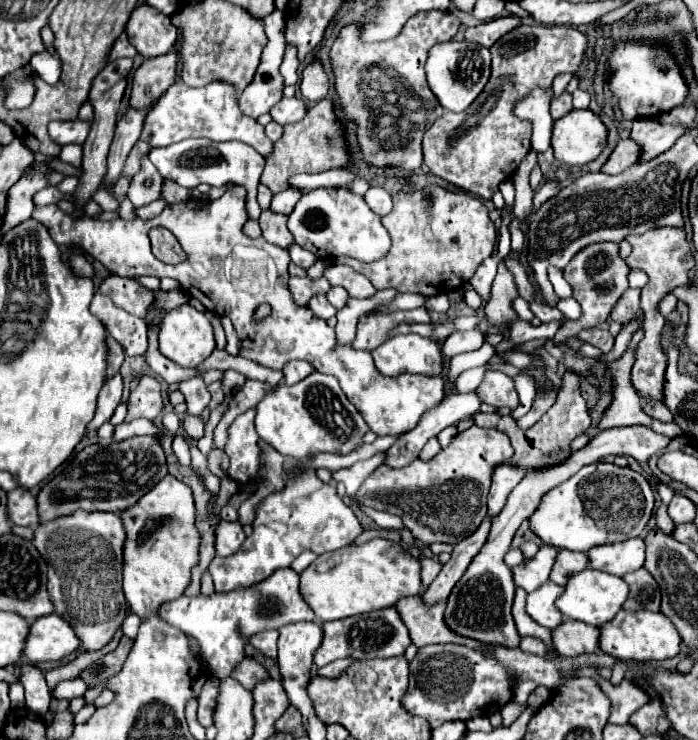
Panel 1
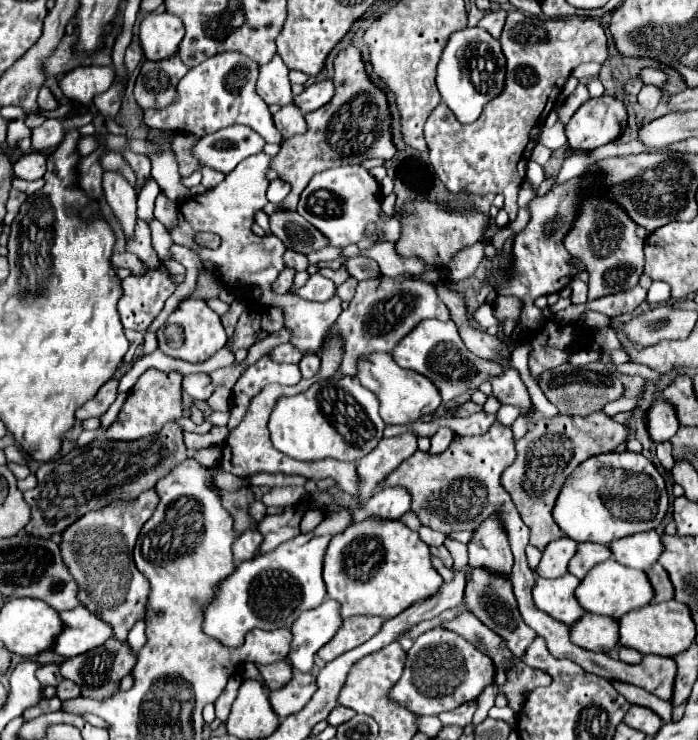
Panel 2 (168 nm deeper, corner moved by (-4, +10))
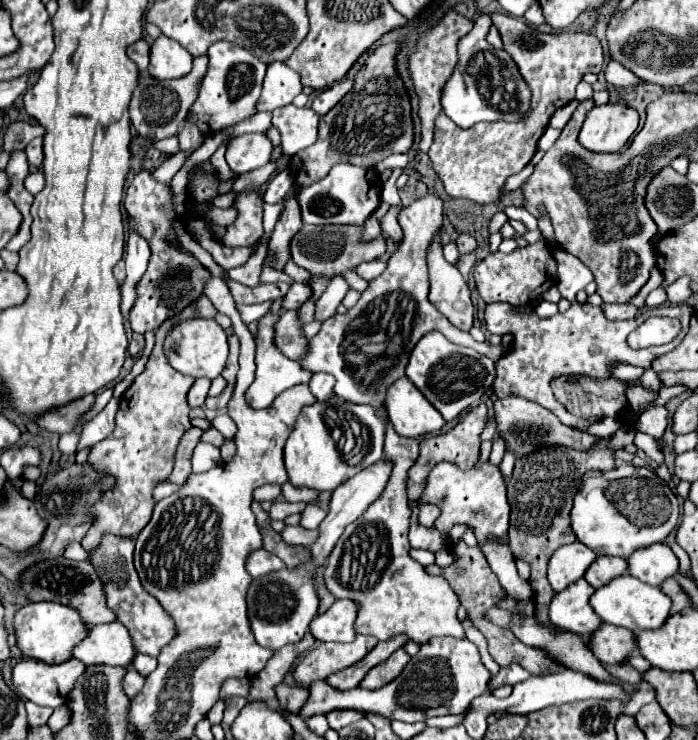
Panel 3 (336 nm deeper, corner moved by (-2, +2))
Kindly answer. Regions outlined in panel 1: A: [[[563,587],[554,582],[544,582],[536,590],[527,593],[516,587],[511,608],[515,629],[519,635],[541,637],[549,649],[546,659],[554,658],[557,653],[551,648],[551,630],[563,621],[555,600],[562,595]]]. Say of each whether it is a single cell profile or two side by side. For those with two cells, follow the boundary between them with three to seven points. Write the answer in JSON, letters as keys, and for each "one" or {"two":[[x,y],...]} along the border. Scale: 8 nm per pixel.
{"A":{"two":[[527,593],[524,599],[524,611],[531,619],[550,631]]}}

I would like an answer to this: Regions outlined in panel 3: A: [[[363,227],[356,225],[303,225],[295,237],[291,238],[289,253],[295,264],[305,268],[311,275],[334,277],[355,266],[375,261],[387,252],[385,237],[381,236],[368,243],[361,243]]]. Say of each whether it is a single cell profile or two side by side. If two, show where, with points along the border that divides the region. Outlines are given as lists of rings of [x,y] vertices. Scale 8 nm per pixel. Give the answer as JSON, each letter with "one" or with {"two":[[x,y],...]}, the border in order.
{"A":"one"}

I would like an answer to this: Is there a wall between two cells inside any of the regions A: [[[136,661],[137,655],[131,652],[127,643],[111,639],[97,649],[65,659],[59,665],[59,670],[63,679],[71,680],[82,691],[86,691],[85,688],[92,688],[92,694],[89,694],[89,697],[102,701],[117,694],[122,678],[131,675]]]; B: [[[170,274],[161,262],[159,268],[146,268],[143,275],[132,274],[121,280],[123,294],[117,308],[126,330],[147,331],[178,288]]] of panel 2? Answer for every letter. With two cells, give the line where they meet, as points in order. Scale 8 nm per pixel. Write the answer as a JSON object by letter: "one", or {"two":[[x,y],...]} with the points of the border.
{"A":"one","B":"one"}

